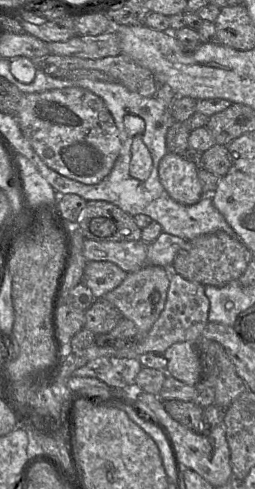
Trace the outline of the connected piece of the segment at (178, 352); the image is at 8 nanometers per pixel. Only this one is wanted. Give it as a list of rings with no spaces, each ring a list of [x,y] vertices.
[[[177,342],[165,352],[167,359],[166,374],[175,379],[195,386],[201,380],[201,363],[196,342]]]

